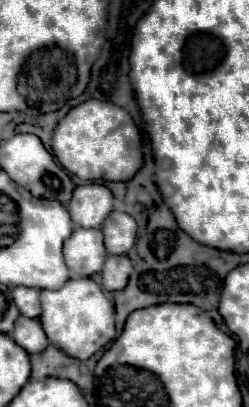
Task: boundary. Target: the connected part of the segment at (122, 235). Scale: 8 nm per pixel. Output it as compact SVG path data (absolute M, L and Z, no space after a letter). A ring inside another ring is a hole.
M113 210L103 222L105 248L109 254L127 254L135 244L137 224L135 220L119 210Z

